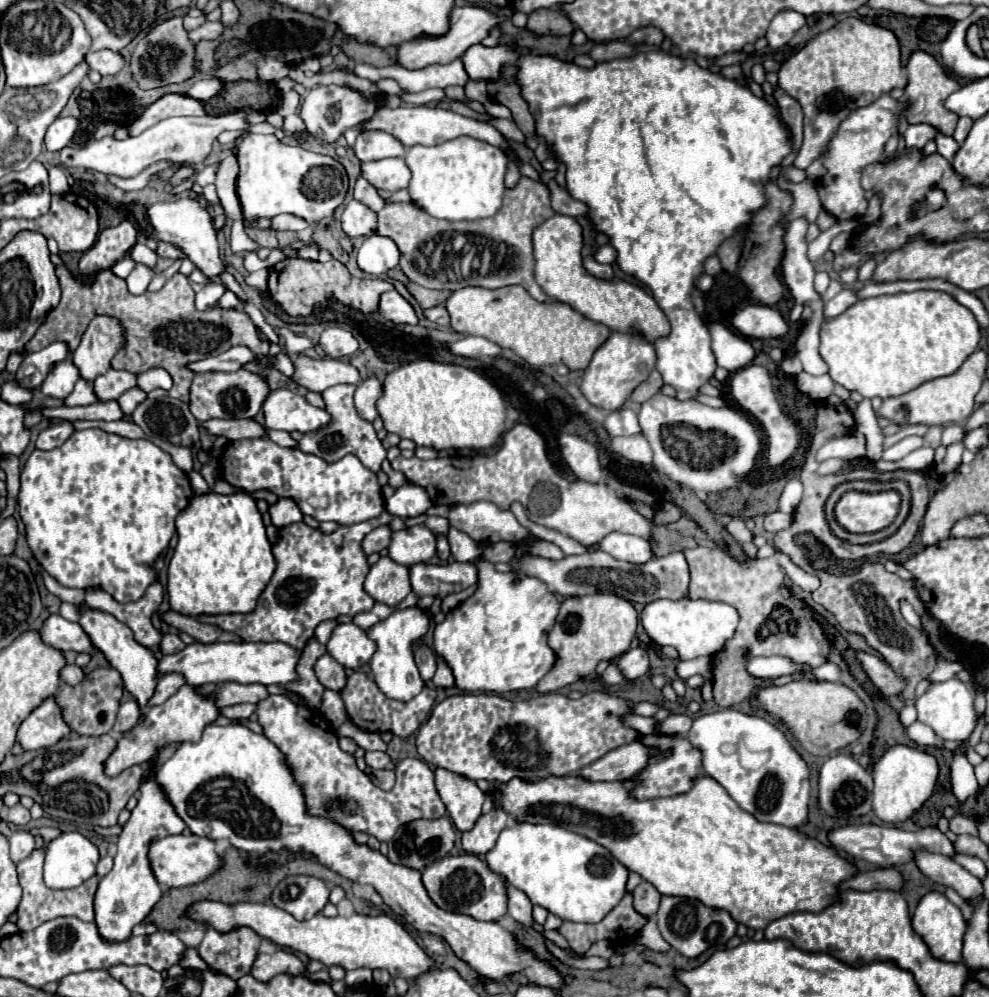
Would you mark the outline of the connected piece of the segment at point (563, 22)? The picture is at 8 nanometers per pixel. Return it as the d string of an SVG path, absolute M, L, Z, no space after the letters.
M539 8L531 12L527 28L535 34L551 34L551 36L567 36L573 34L575 30L567 14L563 14L557 8Z

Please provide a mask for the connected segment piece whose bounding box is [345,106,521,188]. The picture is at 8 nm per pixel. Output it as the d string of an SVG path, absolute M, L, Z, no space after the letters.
M381 106L369 122L365 122L365 124L361 124L361 126L355 126L355 128L351 128L351 130L345 132L345 138L347 138L349 144L355 142L359 128L389 132L389 134L393 134L395 138L399 138L405 148L415 146L415 144L435 146L435 144L441 144L441 142L445 142L445 140L453 140L453 138L457 138L457 136L471 136L471 138L483 140L483 142L487 142L487 144L491 144L491 146L497 146L499 150L503 150L503 152L507 154L509 164L507 164L507 174L505 174L504 180L506 188L513 188L513 186L519 182L519 178L521 178L521 160L519 160L515 154L509 154L509 152L511 152L511 146L509 146L509 142L505 140L505 136L503 136L495 126L491 126L491 124L487 124L487 122L477 122L477 120L473 120L473 118L465 118L465 116L455 114L455 112L451 112L451 110L431 108L431 106L417 106L417 108L399 106L397 110L391 110L391 108L387 108L387 106Z

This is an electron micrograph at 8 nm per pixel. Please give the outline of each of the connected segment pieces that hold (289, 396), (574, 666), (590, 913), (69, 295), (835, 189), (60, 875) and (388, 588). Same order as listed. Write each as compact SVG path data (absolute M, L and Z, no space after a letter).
M279 388L269 394L263 404L263 414L267 428L287 432L311 432L331 420L327 410L311 406L303 396L287 388Z
M597 592L589 596L565 598L559 608L557 622L549 632L549 646L555 650L559 658L553 670L539 680L535 690L541 694L561 690L563 686L577 682L577 678L593 674L595 666L601 660L613 660L625 654L635 638L637 624L639 614L633 608L633 604L627 602L625 598L615 596L613 592Z
M521 822L505 828L495 848L487 852L485 862L491 868L491 872L503 876L511 886L525 892L533 904L547 908L551 914L559 916L561 920L589 922L589 924L603 920L603 916L607 916L607 912L611 912L611 908L619 904L619 900L625 894L625 884L629 876L629 870L621 862L617 862L607 848L599 846L597 842L585 836L579 836L575 832L569 832L553 824Z
M57 266L57 278L61 286L61 302L53 312L47 314L37 334L25 344L23 354L37 352L51 342L65 342L73 352L79 346L83 332L87 330L87 324L95 316L111 316L123 324L125 338L123 348L111 360L111 368L127 370L133 374L141 374L149 368L165 368L173 378L171 396L183 402L189 402L189 384L195 376L187 364L203 360L211 354L223 354L233 346L247 346L259 356L269 354L267 342L257 338L257 328L245 312L223 310L219 306L195 310L195 292L189 286L187 276L179 272L159 292L143 292L141 296L129 294L125 280L117 278L111 270L97 272L91 276L91 280L87 278L85 282L77 276L71 276L65 266Z
M883 94L873 104L855 108L855 112L851 112L851 116L847 116L843 124L839 124L835 136L825 146L827 158L823 158L823 166L827 174L815 182L815 188L823 208L837 220L861 218L865 214L867 200L865 190L861 188L861 170L873 162L883 160L885 142L889 140L889 136L893 136L893 132L897 132L897 120L901 118L903 108L907 108L907 104L893 100L889 94Z
M61 832L57 838L45 842L45 866L43 866L43 880L51 890L67 890L77 888L91 876L95 876L95 866L99 862L99 850L93 842L83 840L79 832Z
M381 556L379 562L369 570L365 580L365 592L373 600L403 600L411 592L409 568L393 562L389 556Z

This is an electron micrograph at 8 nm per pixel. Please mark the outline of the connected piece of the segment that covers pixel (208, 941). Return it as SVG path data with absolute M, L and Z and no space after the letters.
M241 928L229 934L207 930L199 956L211 972L239 980L251 972L251 966L259 954L261 938L249 928Z

